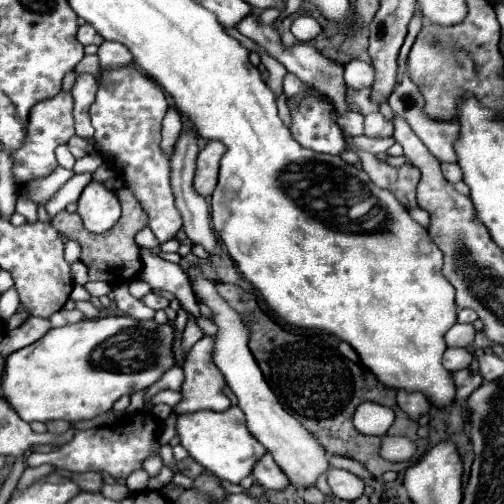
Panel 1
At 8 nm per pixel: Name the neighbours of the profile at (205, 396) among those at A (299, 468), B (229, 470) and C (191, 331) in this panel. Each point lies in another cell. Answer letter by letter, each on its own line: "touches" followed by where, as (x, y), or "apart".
A: touches (218, 367)
B: touches (204, 409)
C: touches (195, 343)

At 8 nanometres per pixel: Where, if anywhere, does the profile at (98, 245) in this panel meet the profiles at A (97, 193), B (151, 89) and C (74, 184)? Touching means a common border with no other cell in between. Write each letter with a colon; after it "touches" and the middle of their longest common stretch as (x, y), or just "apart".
A: touches (110, 227)
B: touches (139, 203)
C: touches (57, 214)

